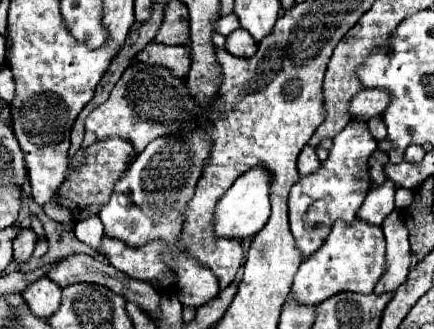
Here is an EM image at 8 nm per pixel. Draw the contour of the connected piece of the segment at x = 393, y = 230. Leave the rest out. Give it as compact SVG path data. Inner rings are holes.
M394 209L382 223L384 235L386 235L386 259L388 259L388 271L384 277L376 283L374 293L390 293L396 291L408 277L410 269L410 243L408 243L408 229L402 223L400 211Z

